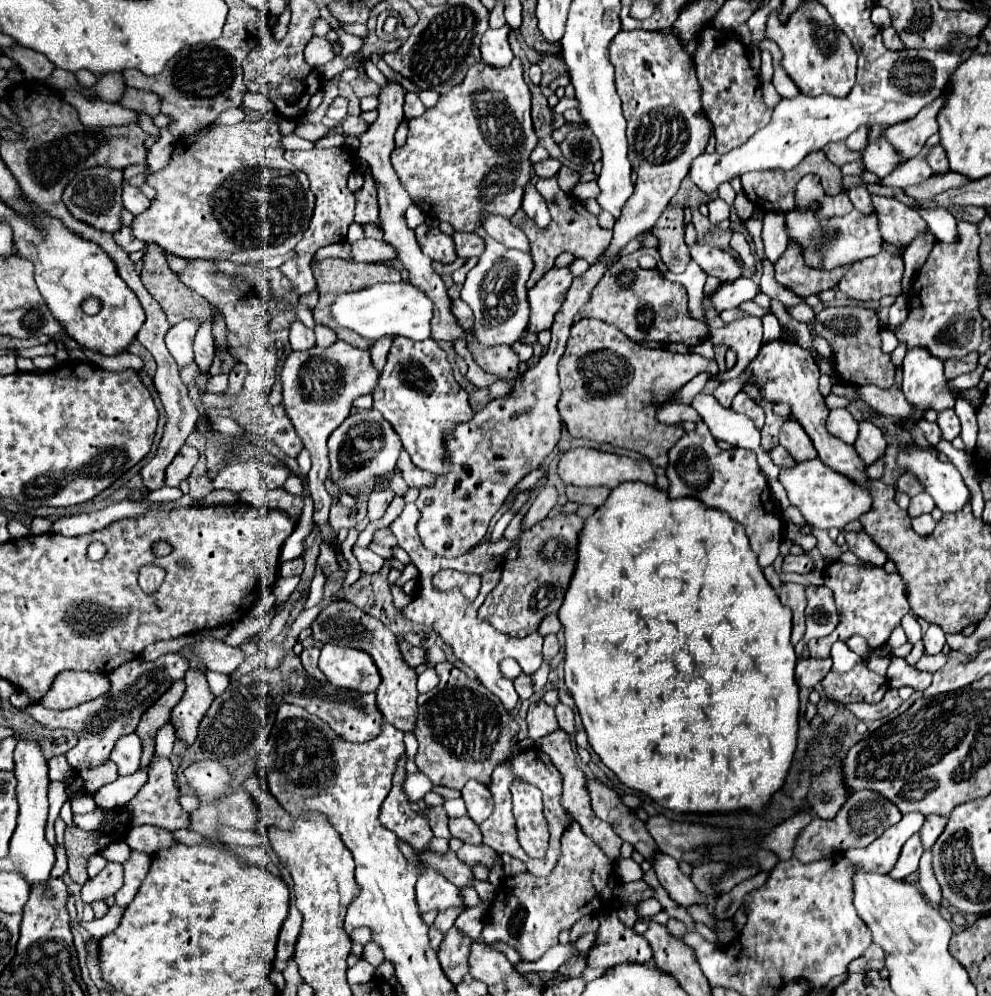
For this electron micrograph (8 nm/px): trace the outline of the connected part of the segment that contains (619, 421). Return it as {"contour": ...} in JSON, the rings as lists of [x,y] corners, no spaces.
{"contour":[[[579,319],[571,327],[571,337],[567,343],[567,351],[559,361],[559,413],[567,423],[567,429],[573,437],[591,439],[597,443],[609,443],[615,447],[633,449],[651,459],[653,465],[667,465],[667,451],[679,441],[683,435],[681,425],[661,425],[655,419],[655,413],[661,405],[669,403],[673,391],[691,381],[699,373],[717,373],[717,361],[705,359],[695,353],[673,353],[669,349],[649,349],[639,343],[631,343],[619,329],[599,321],[599,319]]]}

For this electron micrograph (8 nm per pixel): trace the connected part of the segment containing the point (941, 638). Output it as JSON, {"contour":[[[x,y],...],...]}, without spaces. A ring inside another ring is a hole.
{"contour":[[[929,625],[927,633],[923,635],[923,645],[925,645],[925,655],[937,655],[945,647],[945,633],[937,625]]]}

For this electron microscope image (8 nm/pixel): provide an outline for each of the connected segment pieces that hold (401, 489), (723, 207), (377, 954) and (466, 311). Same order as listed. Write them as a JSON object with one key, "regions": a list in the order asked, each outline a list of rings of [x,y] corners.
{"regions":[[[[396,472],[395,475],[393,475],[393,477],[387,481],[379,481],[375,491],[383,491],[385,488],[390,488],[396,493],[396,495],[403,497],[407,489],[407,484],[405,483],[401,472]]],[[[719,197],[711,199],[707,203],[707,207],[709,207],[709,221],[713,225],[719,225],[719,223],[723,223],[723,221],[729,219],[729,205],[723,199],[719,199]]],[[[367,943],[365,949],[363,949],[363,959],[369,961],[373,967],[379,967],[385,959],[383,959],[383,949],[377,945],[377,943]]],[[[461,299],[453,301],[453,311],[455,311],[455,317],[459,319],[461,327],[465,327],[465,329],[473,327],[473,311]]]]}

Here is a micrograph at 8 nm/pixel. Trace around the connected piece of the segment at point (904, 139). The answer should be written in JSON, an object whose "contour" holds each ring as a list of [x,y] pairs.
{"contour":[[[943,91],[931,105],[923,107],[915,117],[905,119],[885,131],[887,139],[897,147],[903,161],[907,161],[909,157],[915,157],[923,149],[925,141],[933,133],[939,131],[937,115],[945,105],[945,95],[947,95],[947,91]]]}

